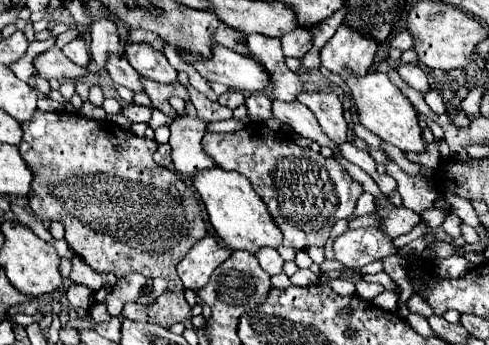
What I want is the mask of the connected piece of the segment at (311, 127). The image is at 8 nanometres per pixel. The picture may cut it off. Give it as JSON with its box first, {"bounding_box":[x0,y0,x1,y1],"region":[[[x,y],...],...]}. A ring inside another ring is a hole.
{"bounding_box":[273,101,343,159],"region":[[[273,101],[273,115],[275,115],[279,121],[291,125],[291,129],[293,129],[297,135],[309,137],[309,139],[313,139],[313,141],[319,143],[319,145],[329,145],[329,147],[333,149],[333,157],[337,157],[337,159],[343,157],[341,151],[339,151],[339,145],[333,143],[333,141],[327,137],[327,133],[321,129],[321,125],[319,125],[319,121],[315,119],[315,115],[313,115],[305,105],[301,105],[299,101],[295,101],[293,105],[283,103],[283,101]]]}

